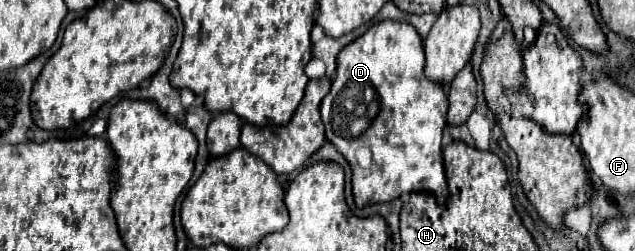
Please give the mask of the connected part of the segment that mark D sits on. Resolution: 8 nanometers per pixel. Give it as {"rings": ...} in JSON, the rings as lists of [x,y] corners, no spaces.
{"rings":[[[381,21],[381,23],[375,23],[373,27],[369,27],[359,39],[355,39],[355,43],[349,43],[341,53],[339,53],[339,59],[337,59],[337,75],[333,79],[333,85],[331,85],[331,91],[329,95],[323,99],[321,103],[321,119],[325,123],[325,137],[337,147],[337,151],[349,161],[351,165],[351,171],[353,171],[353,177],[351,177],[351,183],[353,183],[353,197],[355,197],[355,205],[359,209],[363,209],[365,205],[371,205],[371,203],[385,203],[385,201],[391,201],[391,199],[397,199],[401,197],[403,193],[411,193],[411,191],[431,191],[435,193],[435,199],[439,203],[445,203],[449,199],[449,193],[447,193],[447,181],[445,181],[445,165],[443,165],[443,145],[441,145],[441,137],[443,137],[443,129],[447,127],[447,93],[443,89],[441,83],[435,83],[435,81],[429,81],[424,75],[425,54],[424,45],[421,35],[415,31],[415,27],[411,27],[409,23],[403,23],[403,21]]]}

